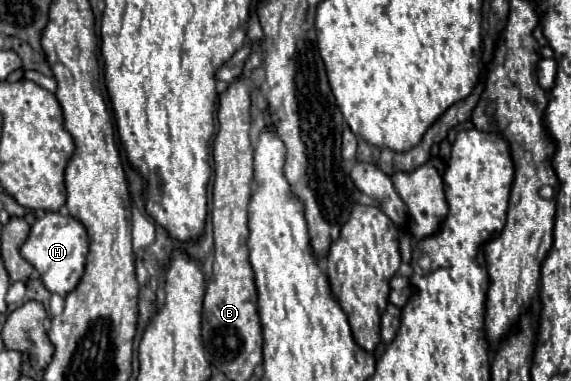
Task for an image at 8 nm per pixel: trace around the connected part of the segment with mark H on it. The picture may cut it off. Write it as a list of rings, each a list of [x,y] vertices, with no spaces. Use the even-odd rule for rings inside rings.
[[[48,212],[44,218],[36,220],[28,240],[20,248],[20,254],[24,254],[24,260],[30,262],[40,272],[40,280],[48,292],[66,298],[66,294],[70,294],[78,286],[84,274],[86,256],[88,256],[86,228],[72,216]]]

